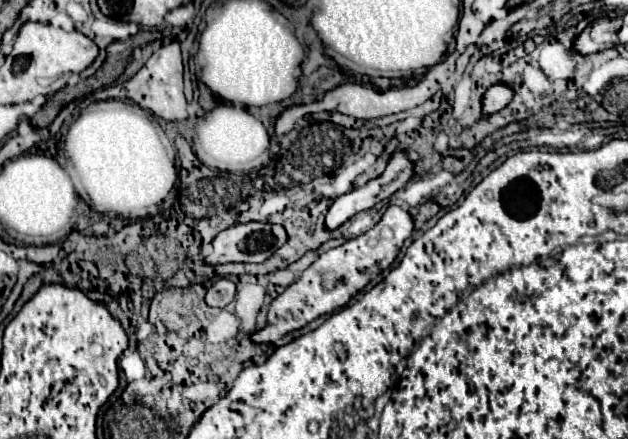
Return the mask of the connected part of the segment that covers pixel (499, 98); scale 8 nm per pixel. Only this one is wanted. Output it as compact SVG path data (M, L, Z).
M496 84L496 86L488 88L486 94L484 94L484 100L482 100L484 114L488 116L488 114L494 114L494 112L502 110L510 100L512 100L512 90L508 86Z

